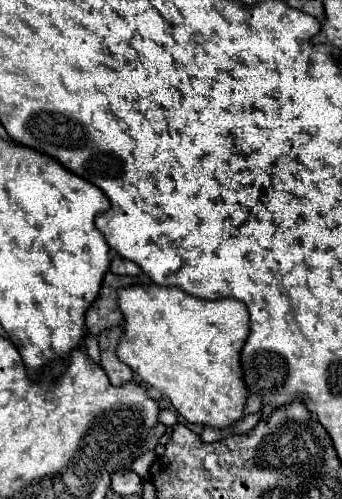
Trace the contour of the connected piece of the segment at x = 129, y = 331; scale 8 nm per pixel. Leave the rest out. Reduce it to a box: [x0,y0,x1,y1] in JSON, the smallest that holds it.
[116,284,248,428]

